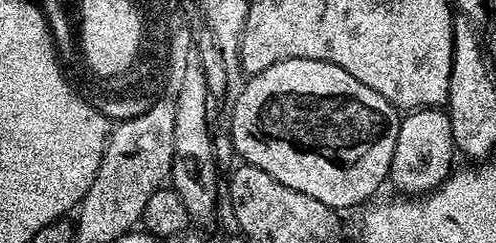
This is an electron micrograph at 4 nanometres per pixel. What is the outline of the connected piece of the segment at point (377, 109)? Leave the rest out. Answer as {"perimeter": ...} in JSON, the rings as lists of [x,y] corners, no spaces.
{"perimeter":[[[313,58],[277,62],[248,80],[251,81],[240,90],[231,112],[231,140],[239,151],[240,161],[265,170],[265,174],[273,174],[277,182],[336,210],[366,205],[372,199],[370,196],[385,184],[391,175],[401,112],[381,98],[377,90],[369,90],[365,82],[357,82],[341,66]]]}

